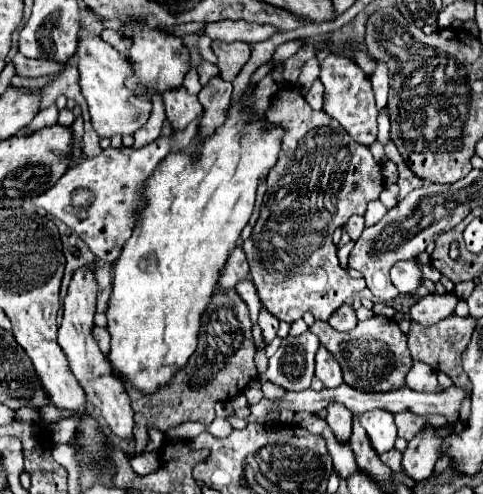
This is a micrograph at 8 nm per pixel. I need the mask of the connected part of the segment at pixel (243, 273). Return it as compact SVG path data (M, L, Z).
M237 247L231 255L229 255L229 261L223 269L223 275L219 279L219 285L221 287L227 287L227 289L235 289L235 285L243 279L249 279L251 271L249 271L249 263L245 259L245 253Z

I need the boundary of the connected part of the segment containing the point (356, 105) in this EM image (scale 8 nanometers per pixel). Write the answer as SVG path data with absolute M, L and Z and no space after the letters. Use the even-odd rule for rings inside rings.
M331 55L321 63L321 83L325 85L323 111L339 121L339 125L361 145L371 145L377 139L377 109L369 77L359 65L347 57Z

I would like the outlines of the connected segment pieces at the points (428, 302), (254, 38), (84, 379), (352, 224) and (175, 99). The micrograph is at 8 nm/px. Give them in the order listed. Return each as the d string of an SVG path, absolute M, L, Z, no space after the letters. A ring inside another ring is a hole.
M447 291L443 295L429 293L411 307L409 315L413 321L417 321L421 325L433 325L439 319L449 317L455 311L457 303L459 303L459 297L455 295L455 291Z
M221 21L221 23L205 23L205 33L211 39L221 39L225 43L245 41L251 45L275 35L277 29L271 25L257 25L247 21Z
M95 265L79 267L73 273L73 279L69 283L69 289L67 289L67 295L65 295L65 301L63 301L65 313L63 313L63 323L59 327L59 345L61 345L63 353L67 355L67 361L69 361L69 367L73 371L73 375L77 377L79 385L87 393L87 405L101 411L109 429L119 439L133 439L135 411L131 407L131 399L129 399L123 383L119 383L119 379L111 375L111 367L109 367L107 357L99 351L95 339L91 337L93 315L95 315L95 295L97 295Z
M353 215L353 217L347 221L347 233L349 233L349 237L351 237L353 241L359 239L359 235L363 233L363 229L365 229L365 219L363 219L363 215Z
M185 87L165 91L163 103L165 103L167 119L171 121L173 129L179 129L179 131L183 131L195 117L203 113L199 99L195 95L189 95Z

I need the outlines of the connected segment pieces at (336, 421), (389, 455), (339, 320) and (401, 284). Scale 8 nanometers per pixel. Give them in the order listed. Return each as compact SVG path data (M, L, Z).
M331 403L331 407L327 407L327 413L327 423L335 431L337 439L347 441L351 437L351 411L347 411L343 403Z
M391 449L391 451L387 451L387 453L383 453L381 455L381 461L391 469L391 473L395 475L395 473L403 473L403 467L401 467L401 451L397 451L397 449Z
M343 305L335 311L335 315L331 315L329 319L329 325L335 329L335 331L341 331L341 333L347 333L355 327L357 323L357 315L355 315L355 309L351 305Z
M399 261L391 267L391 281L399 293L411 293L419 287L421 271L413 261Z

